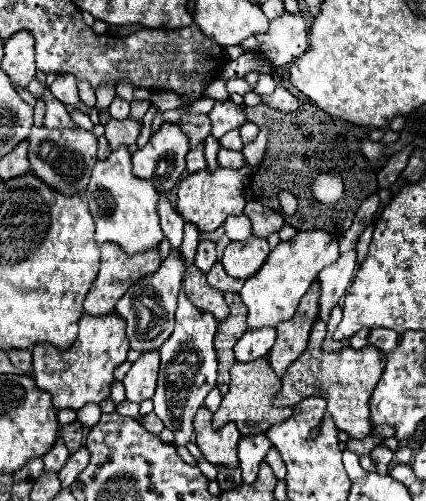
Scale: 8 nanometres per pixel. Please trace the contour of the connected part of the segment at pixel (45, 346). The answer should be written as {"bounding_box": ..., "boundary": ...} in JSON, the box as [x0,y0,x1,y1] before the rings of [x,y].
{"bounding_box":[32,313,128,409],"boundary":[[[108,313],[100,317],[82,315],[80,333],[70,349],[58,349],[50,343],[38,343],[32,349],[34,357],[34,379],[40,391],[52,395],[52,405],[56,409],[80,409],[86,403],[100,403],[110,395],[110,385],[114,381],[114,367],[126,359],[128,337],[124,319],[118,313]]]}

